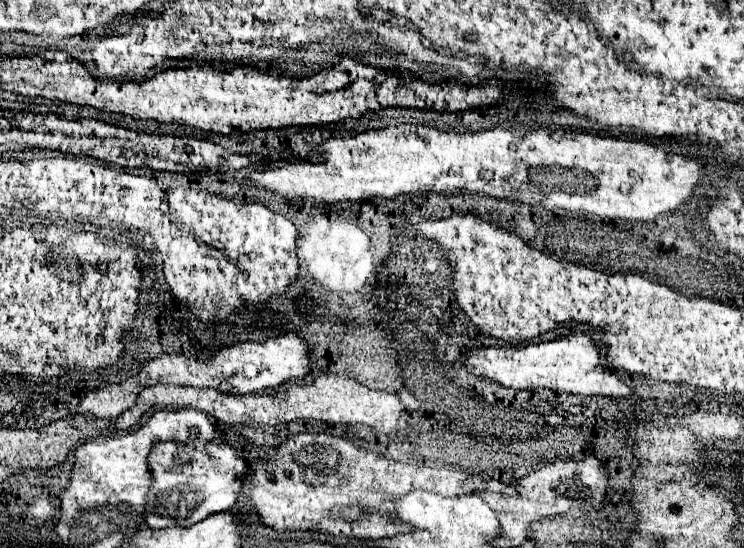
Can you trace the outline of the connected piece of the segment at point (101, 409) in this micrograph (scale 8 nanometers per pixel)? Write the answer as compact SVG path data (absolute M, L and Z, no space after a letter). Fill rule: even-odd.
M132 378L122 384L108 384L102 388L88 390L82 402L78 404L78 412L94 418L118 418L124 410L136 404L136 394L140 390L142 388L138 388Z

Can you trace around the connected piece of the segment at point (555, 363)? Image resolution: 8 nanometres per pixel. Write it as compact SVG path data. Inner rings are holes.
M584 332L554 342L530 344L526 348L508 346L508 348L470 350L466 364L470 372L486 374L488 378L516 390L546 386L562 392L576 392L582 396L604 394L604 396L622 398L634 394L634 386L626 384L626 380L622 380L622 376L616 374L616 370L612 370L610 366L602 366L598 344Z

